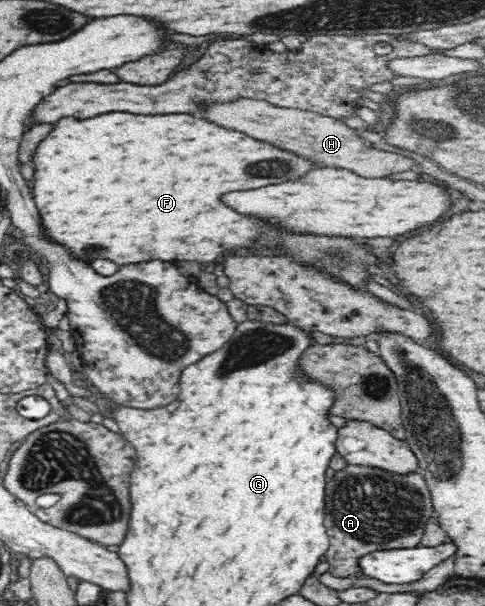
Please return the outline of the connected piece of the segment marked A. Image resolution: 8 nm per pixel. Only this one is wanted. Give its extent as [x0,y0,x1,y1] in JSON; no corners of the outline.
[324,464,435,578]

